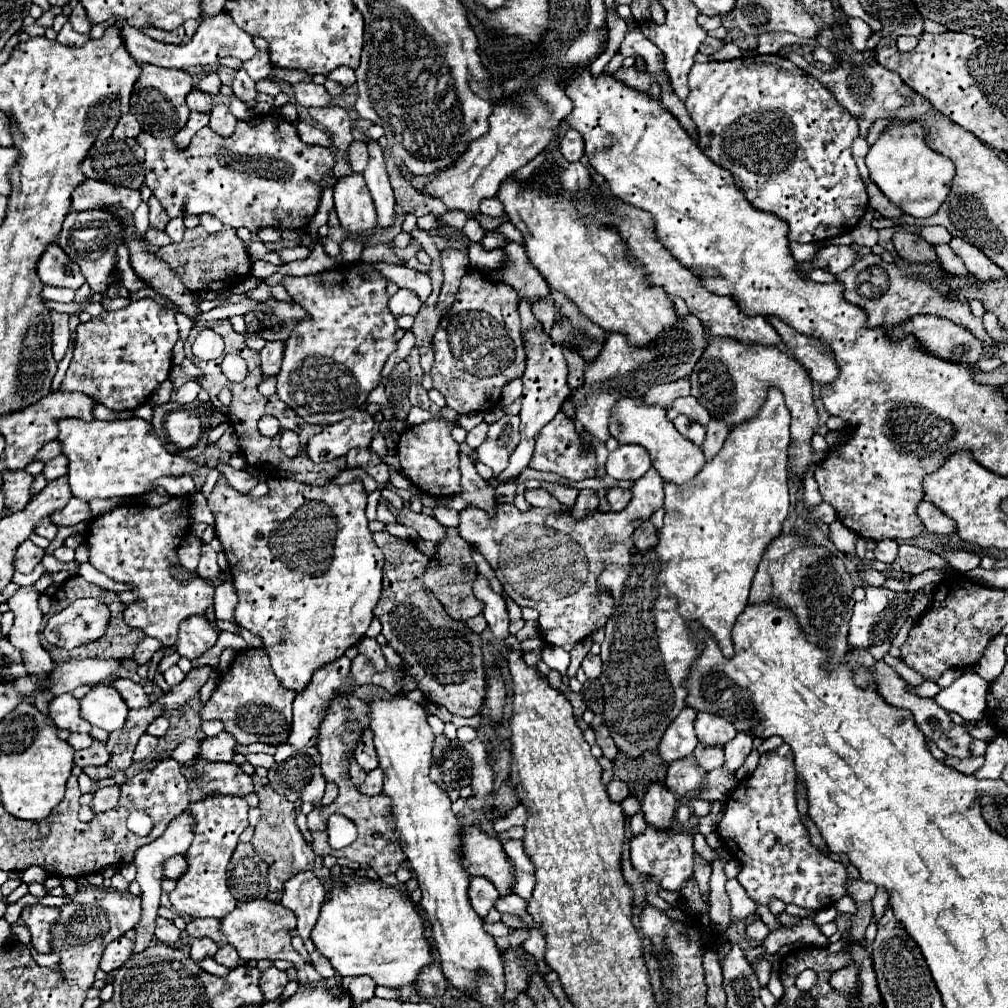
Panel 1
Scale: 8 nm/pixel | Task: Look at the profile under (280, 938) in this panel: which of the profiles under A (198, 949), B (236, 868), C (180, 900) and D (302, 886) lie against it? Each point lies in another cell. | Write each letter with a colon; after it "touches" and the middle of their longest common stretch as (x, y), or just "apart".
A: touches (208, 939)
B: touches (251, 899)
C: touches (217, 917)
D: touches (292, 913)

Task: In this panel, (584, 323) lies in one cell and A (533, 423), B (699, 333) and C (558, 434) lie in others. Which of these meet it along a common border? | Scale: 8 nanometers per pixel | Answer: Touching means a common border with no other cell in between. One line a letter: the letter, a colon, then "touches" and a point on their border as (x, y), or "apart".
A: touches (554, 340)
B: touches (601, 351)
C: apart

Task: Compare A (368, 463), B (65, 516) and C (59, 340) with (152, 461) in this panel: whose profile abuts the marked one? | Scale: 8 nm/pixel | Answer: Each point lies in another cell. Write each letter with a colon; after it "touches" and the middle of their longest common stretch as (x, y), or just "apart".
A: apart
B: touches (80, 498)
C: apart

